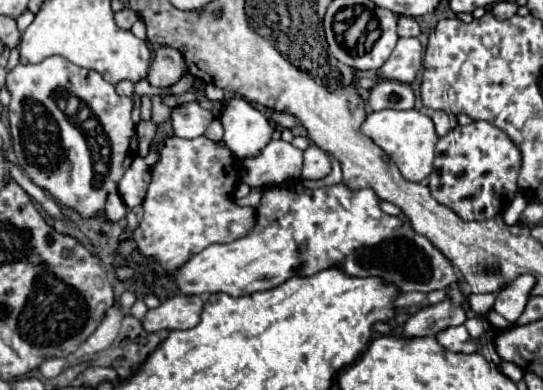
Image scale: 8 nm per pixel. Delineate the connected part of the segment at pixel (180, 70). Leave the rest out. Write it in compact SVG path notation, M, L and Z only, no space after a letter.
M161 46L153 56L147 80L151 86L169 88L177 84L185 74L187 74L187 64L183 60L183 54L175 48Z

